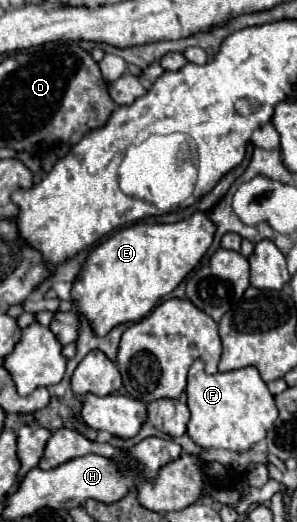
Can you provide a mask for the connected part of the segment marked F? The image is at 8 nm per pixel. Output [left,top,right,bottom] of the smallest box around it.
[187,360,277,452]

